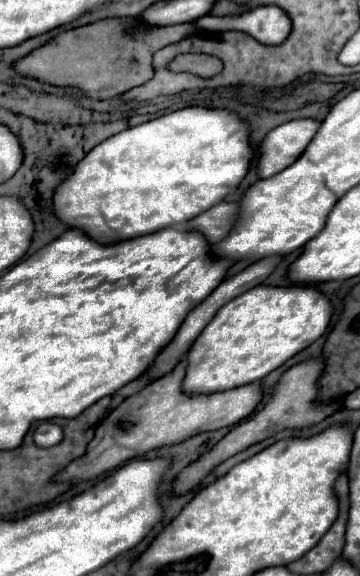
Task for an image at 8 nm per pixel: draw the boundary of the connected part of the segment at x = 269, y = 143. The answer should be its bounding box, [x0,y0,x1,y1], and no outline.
[259,118,319,178]

